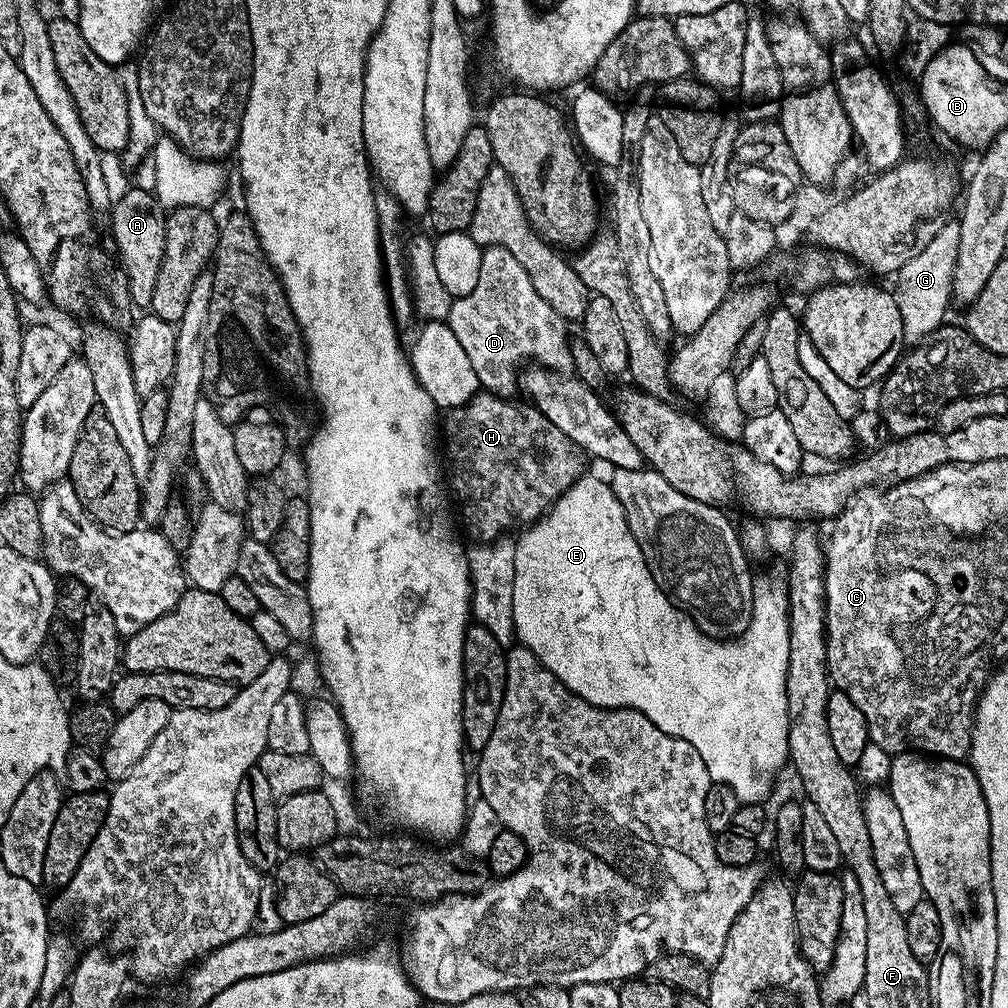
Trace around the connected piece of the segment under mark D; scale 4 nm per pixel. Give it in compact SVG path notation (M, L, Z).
M483 249L478 284L470 294L453 299L446 323L454 330L454 338L458 338L462 350L466 350L466 358L470 358L474 374L478 374L481 389L498 396L511 397L512 391L518 388L516 364L523 360L532 360L528 362L561 374L573 371L569 325L534 290L529 274L508 249Z

